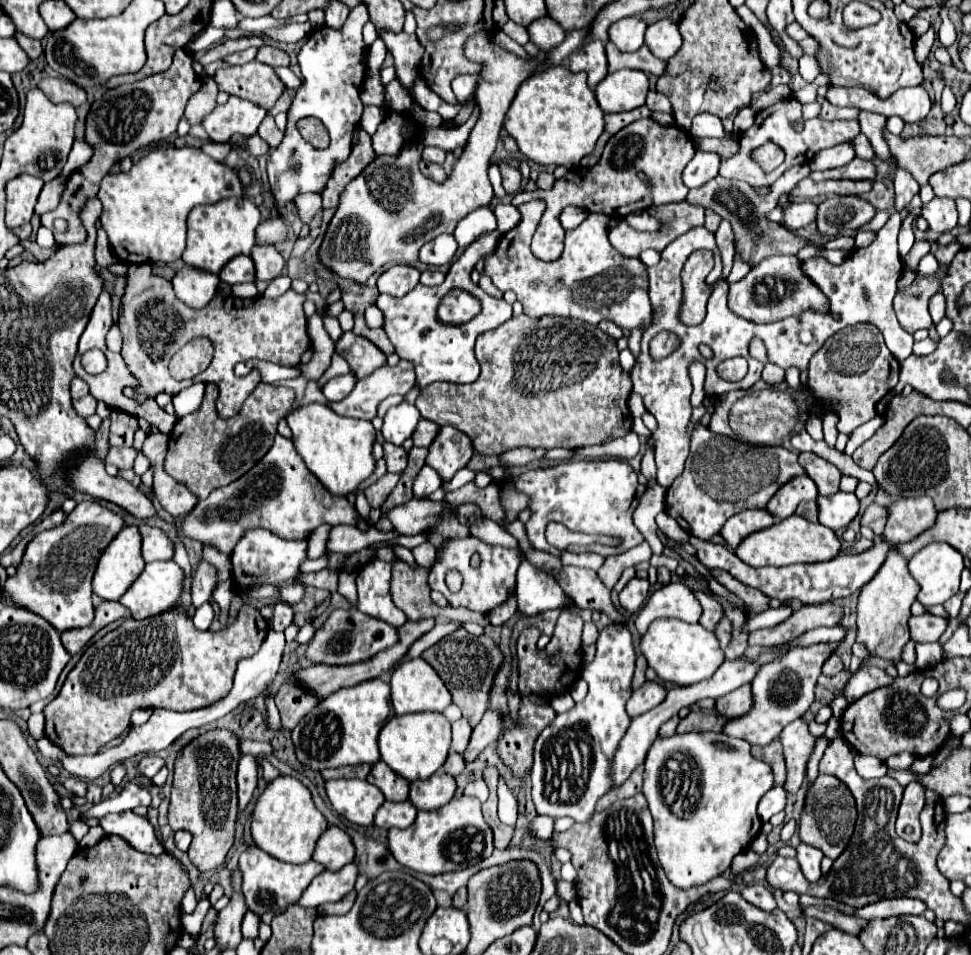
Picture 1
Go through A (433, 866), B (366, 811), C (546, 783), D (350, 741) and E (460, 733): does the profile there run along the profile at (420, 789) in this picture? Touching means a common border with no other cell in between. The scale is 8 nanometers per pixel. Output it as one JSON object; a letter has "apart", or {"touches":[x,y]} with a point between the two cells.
{"A":{"touches":[436,808]},"B":"apart","C":"apart","D":"apart","E":"apart"}

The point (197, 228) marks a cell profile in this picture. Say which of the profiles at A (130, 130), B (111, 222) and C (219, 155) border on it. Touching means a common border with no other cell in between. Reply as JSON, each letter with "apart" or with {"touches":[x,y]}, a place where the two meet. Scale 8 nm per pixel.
{"A":"apart","B":{"touches":[196,206]},"C":"apart"}

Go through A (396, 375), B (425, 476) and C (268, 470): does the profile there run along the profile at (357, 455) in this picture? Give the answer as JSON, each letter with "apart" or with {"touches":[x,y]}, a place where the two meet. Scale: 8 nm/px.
{"A":{"touches":[345,415]},"B":"apart","C":{"touches":[313,471]}}

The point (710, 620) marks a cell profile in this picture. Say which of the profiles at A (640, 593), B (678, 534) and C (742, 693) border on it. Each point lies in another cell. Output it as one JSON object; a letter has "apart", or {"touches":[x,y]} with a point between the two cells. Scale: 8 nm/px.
{"A":"apart","B":"apart","C":"apart"}

